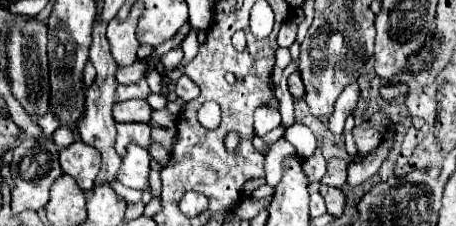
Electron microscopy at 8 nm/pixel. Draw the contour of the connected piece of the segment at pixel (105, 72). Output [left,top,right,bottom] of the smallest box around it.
[76,25,122,185]

